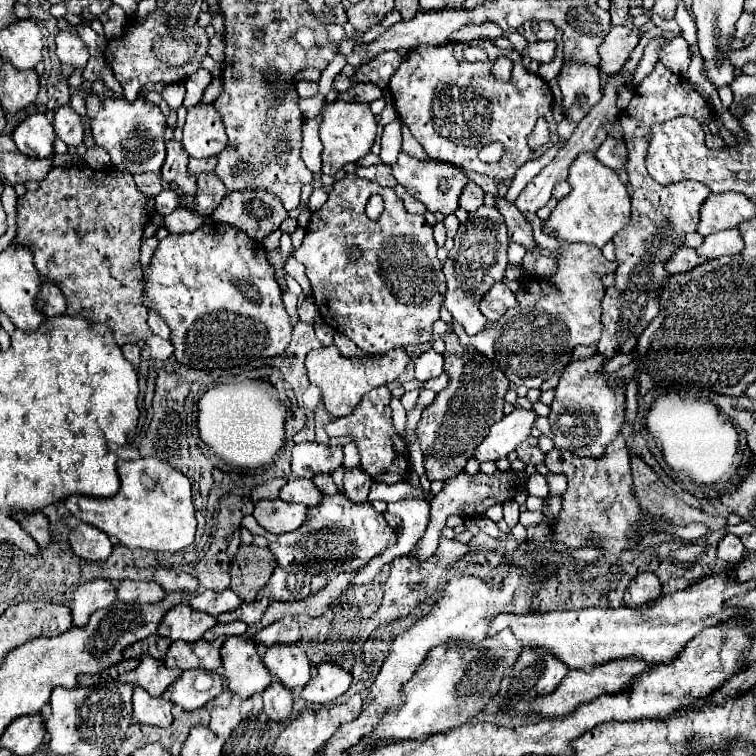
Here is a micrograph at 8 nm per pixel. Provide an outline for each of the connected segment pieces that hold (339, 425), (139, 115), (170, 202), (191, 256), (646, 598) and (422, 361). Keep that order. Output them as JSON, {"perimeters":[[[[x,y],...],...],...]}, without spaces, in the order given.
{"perimeters":[[[[387,386],[373,388],[363,396],[363,400],[357,404],[357,408],[343,418],[331,420],[325,430],[329,436],[353,436],[359,452],[361,452],[361,468],[375,480],[375,482],[385,482],[385,484],[395,484],[395,482],[405,482],[409,476],[409,450],[405,440],[395,432],[391,424],[391,392]]],[[[87,90],[85,104],[95,144],[109,152],[113,164],[121,164],[131,174],[161,170],[165,160],[163,132],[167,128],[167,122],[159,106],[151,104],[143,96],[139,96],[135,102],[129,102],[123,96],[99,98],[93,90]]],[[[165,188],[155,196],[155,210],[165,216],[171,214],[177,206],[179,206],[179,194],[171,188]]],[[[207,220],[195,232],[169,234],[159,240],[143,276],[141,302],[167,322],[175,346],[175,358],[189,368],[213,370],[245,366],[255,358],[281,354],[291,342],[293,326],[281,300],[281,288],[275,282],[275,270],[267,260],[267,250],[263,244],[251,240],[245,232],[239,232],[239,228],[231,228],[229,224]]],[[[641,572],[637,574],[631,584],[625,590],[625,604],[627,606],[643,606],[649,604],[653,600],[657,600],[661,596],[661,582],[653,572]]],[[[433,348],[425,350],[415,358],[415,378],[425,382],[443,372],[443,354],[437,354]]]]}

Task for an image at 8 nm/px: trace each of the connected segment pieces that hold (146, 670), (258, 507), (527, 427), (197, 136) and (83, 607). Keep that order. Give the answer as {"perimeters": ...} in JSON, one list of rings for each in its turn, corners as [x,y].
{"perimeters":[[[[141,656],[141,664],[119,676],[121,684],[133,684],[145,688],[151,696],[161,696],[167,686],[171,686],[181,676],[179,668],[167,668],[163,660],[155,660],[153,656]]],[[[259,500],[255,504],[255,520],[261,528],[271,534],[283,534],[297,530],[305,522],[307,506],[305,504],[291,504],[283,500]]],[[[515,408],[509,416],[503,416],[499,422],[495,422],[487,438],[475,450],[479,462],[495,462],[513,452],[521,442],[525,442],[531,436],[535,418],[537,414],[533,410]]],[[[197,104],[187,110],[183,146],[191,158],[209,158],[223,152],[227,134],[213,104]]],[[[93,578],[91,582],[79,586],[77,592],[73,594],[73,604],[71,604],[73,624],[85,626],[95,610],[109,606],[115,598],[117,598],[117,582],[113,580]]]]}

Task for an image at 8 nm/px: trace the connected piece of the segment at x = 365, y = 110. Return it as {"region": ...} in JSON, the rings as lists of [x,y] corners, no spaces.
{"region":[[[335,100],[333,104],[323,108],[323,122],[321,122],[321,142],[323,142],[323,174],[335,174],[347,162],[361,160],[373,146],[377,136],[377,120],[369,110],[369,104],[363,102],[341,102]]]}

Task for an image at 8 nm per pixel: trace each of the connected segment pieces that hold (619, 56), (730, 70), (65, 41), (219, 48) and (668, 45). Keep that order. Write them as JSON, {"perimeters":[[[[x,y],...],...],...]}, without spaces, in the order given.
{"perimeters":[[[[613,26],[611,32],[605,36],[603,44],[599,46],[599,70],[607,76],[613,76],[625,64],[631,50],[639,44],[639,38],[639,30],[631,30],[627,26]]],[[[713,58],[705,60],[703,64],[703,74],[715,84],[715,88],[721,86],[731,86],[733,78],[735,78],[735,66],[729,60],[723,62],[715,62]]],[[[61,30],[57,34],[57,56],[63,64],[85,66],[89,60],[89,50],[87,50],[85,42],[77,36],[77,32]]],[[[216,34],[212,41],[210,41],[208,55],[217,62],[223,62],[225,60],[225,41],[224,37]]],[[[685,38],[683,40],[667,40],[659,52],[659,62],[663,62],[675,74],[685,74],[691,64],[691,52],[689,52]]]]}

